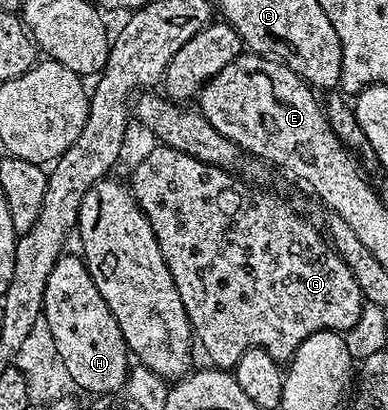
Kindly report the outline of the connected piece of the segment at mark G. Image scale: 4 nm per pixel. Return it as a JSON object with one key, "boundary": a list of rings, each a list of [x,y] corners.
{"boundary":[[[159,144],[156,147],[156,150],[132,172],[129,189],[151,222],[153,232],[157,236],[157,244],[161,248],[161,256],[165,256],[165,264],[173,276],[173,284],[177,284],[177,292],[181,292],[181,304],[185,304],[185,312],[189,316],[194,341],[198,345],[199,342],[203,345],[203,350],[207,353],[208,360],[211,361],[208,363],[212,367],[234,368],[237,360],[241,360],[241,356],[245,356],[245,352],[249,352],[249,348],[257,348],[258,346],[267,350],[269,356],[273,356],[280,364],[287,364],[297,352],[299,345],[309,336],[313,336],[322,330],[346,332],[353,329],[365,307],[363,290],[357,284],[349,264],[335,251],[334,245],[328,241],[320,227],[318,230],[309,219],[302,218],[285,199],[278,198],[277,195],[263,190],[267,188],[248,184],[229,171],[221,169],[221,167],[203,163],[201,160],[183,154],[171,146]]]}

